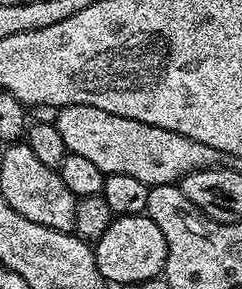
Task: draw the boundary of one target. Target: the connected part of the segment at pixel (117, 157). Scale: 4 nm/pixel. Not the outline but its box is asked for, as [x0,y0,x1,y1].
[56,104,220,186]

